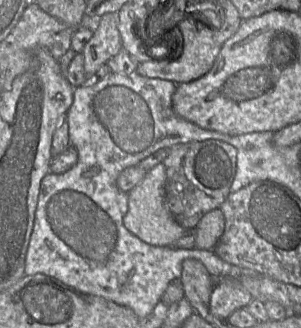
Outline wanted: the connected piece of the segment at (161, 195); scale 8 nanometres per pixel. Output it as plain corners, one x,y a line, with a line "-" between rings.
162,162
149,170
143,180
128,192
128,211
123,218
123,224
129,232
153,246
171,246
186,231
176,222
167,207
165,182
166,170

